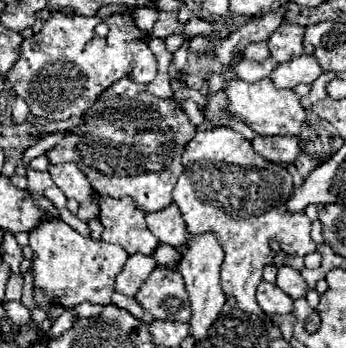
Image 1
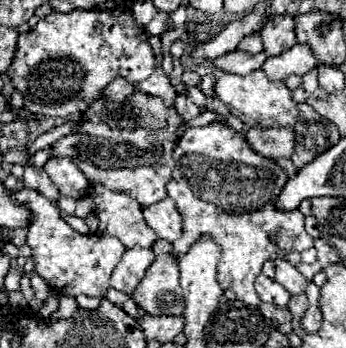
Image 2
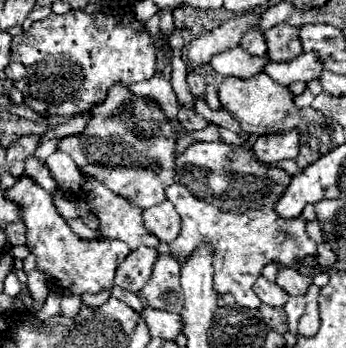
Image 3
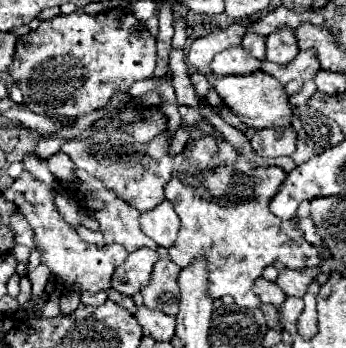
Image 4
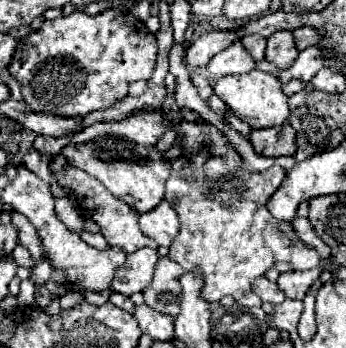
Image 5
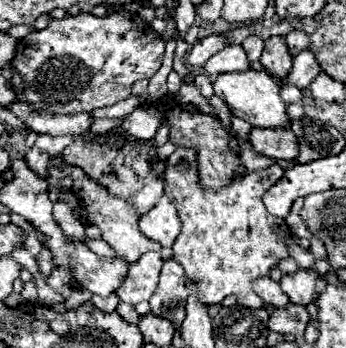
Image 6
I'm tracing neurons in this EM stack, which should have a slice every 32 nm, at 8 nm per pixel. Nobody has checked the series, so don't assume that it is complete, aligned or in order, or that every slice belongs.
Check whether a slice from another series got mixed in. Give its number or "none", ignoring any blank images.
none

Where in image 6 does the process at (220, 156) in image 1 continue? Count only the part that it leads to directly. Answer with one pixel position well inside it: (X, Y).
(224, 239)

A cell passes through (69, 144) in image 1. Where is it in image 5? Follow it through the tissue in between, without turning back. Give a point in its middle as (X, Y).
(136, 174)

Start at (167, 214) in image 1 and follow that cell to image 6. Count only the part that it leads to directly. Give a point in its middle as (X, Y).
(163, 223)

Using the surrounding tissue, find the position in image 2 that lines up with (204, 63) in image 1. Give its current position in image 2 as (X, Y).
(199, 59)

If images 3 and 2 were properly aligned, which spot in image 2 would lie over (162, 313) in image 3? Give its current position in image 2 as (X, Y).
(157, 315)

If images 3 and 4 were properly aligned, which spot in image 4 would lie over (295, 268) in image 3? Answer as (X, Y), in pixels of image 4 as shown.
(293, 267)

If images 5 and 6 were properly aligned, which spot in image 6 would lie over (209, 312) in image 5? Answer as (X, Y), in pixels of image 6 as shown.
(212, 313)

